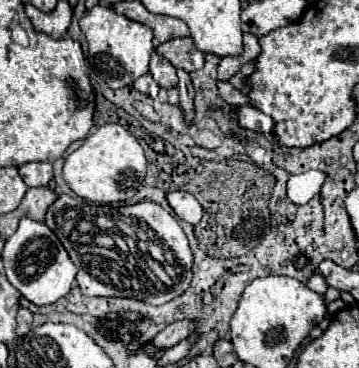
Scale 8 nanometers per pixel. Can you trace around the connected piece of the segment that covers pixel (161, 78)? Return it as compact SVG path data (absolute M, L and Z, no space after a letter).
M154 53L152 59L150 59L150 75L164 89L170 89L170 87L178 85L176 69L162 55L158 55L158 53Z

